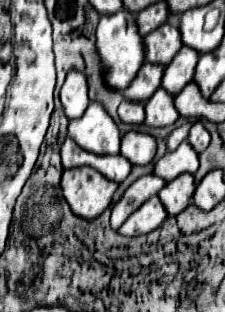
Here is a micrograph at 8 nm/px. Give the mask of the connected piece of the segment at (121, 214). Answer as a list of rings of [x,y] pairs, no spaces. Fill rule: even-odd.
[[[149,174],[149,176],[141,176],[139,180],[135,180],[123,194],[123,198],[113,206],[111,210],[111,228],[119,230],[119,226],[149,198],[153,198],[155,194],[159,194],[159,190],[165,186],[165,180]]]

